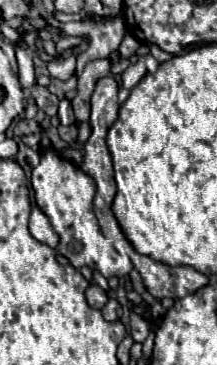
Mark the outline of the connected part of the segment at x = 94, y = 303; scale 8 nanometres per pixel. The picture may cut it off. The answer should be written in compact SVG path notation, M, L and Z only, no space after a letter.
M90 284L85 295L88 304L93 308L101 310L107 303L107 293L96 284Z

